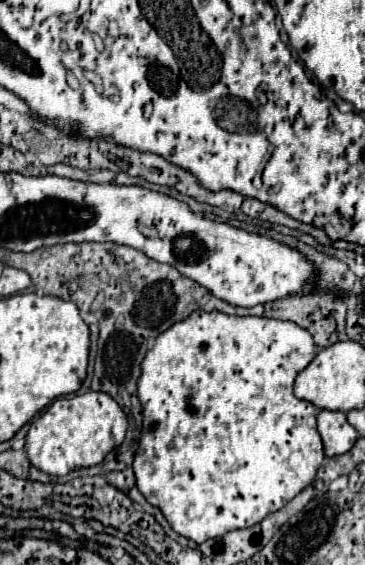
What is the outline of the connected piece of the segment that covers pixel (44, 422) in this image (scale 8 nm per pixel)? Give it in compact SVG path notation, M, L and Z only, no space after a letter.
M104 391L60 397L42 411L26 435L26 455L34 467L48 475L66 475L80 467L98 465L126 435L128 419L120 405Z

